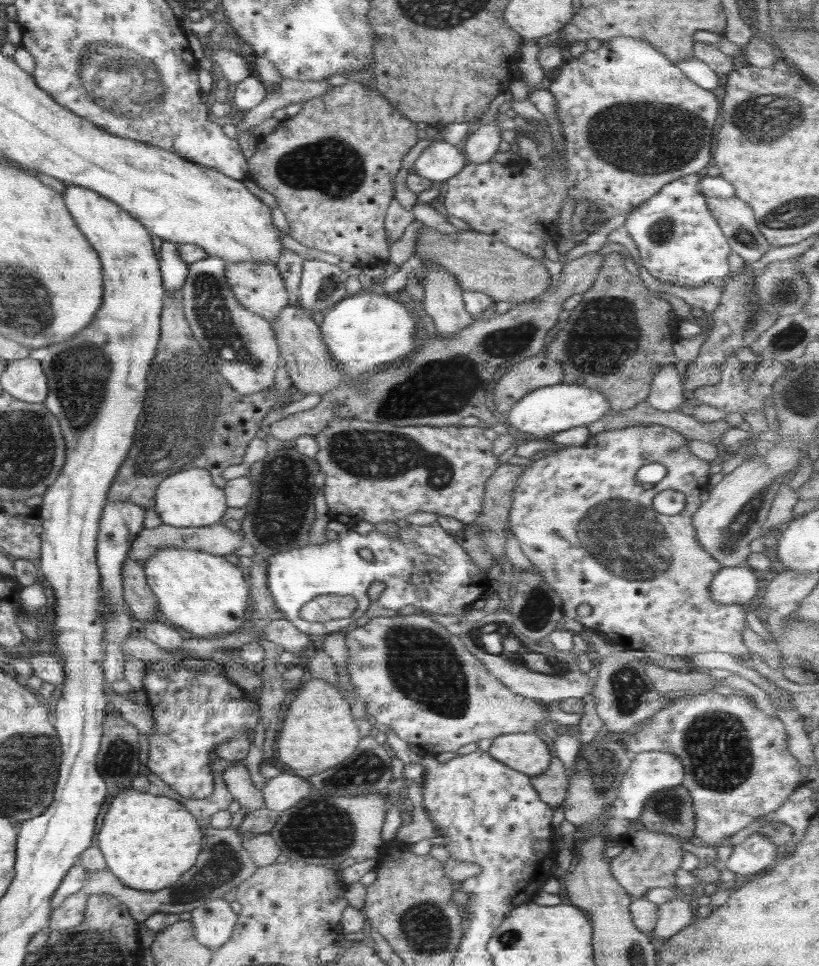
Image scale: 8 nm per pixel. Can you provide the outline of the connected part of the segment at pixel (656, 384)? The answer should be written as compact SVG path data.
M664 364L651 382L649 395L644 400L660 412L678 411L688 394L680 382L675 364Z

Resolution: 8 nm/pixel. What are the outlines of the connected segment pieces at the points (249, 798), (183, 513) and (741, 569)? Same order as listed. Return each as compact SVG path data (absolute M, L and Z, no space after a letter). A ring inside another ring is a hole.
M244 760L226 768L222 778L230 789L230 794L238 801L241 808L246 808L246 814L264 808L264 795L262 795L261 790L256 789L252 784L250 773Z
M192 468L166 477L157 487L156 511L162 522L175 527L205 527L218 523L228 505L223 489L213 484L211 474L203 468Z
M746 565L723 567L710 582L710 597L720 604L745 606L758 591L760 575Z

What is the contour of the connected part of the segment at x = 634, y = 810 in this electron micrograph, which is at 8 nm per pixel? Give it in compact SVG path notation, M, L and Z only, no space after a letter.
M658 751L642 752L632 757L630 767L628 767L620 781L618 795L608 807L608 814L601 815L607 815L610 819L615 818L618 820L638 819L646 799L650 799L652 795L656 795L658 791L662 791L664 788L682 784L683 776L683 765L674 754Z

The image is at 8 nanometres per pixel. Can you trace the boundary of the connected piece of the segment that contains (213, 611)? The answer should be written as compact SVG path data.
M158 547L157 554L149 562L144 562L143 569L148 586L157 598L157 608L170 621L170 626L180 626L198 637L204 637L208 634L232 633L247 618L250 598L246 575L243 574L242 567L230 563L223 556L184 547Z

